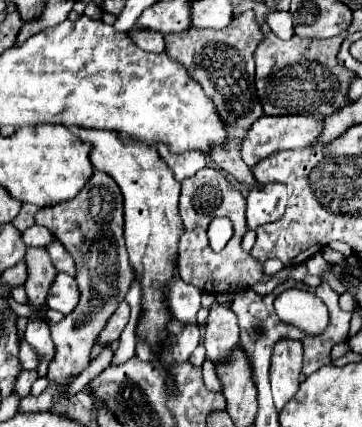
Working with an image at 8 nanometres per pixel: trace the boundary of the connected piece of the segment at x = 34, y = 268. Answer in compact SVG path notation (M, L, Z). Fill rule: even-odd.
M27 249L25 261L29 267L29 279L25 283L29 301L33 301L33 305L45 305L45 297L49 295L49 285L53 283L57 269L45 249Z

